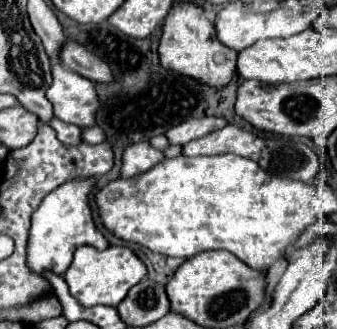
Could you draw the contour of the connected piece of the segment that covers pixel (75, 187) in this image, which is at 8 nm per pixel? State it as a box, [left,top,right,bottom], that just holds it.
[29,178,107,276]

